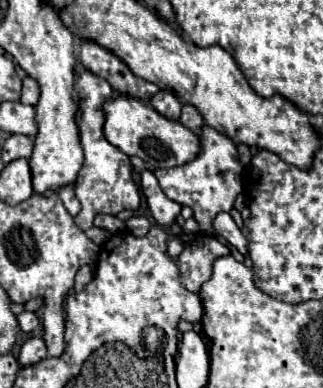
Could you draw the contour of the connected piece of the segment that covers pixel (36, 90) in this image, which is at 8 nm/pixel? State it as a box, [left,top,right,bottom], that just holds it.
[20,77,40,107]

